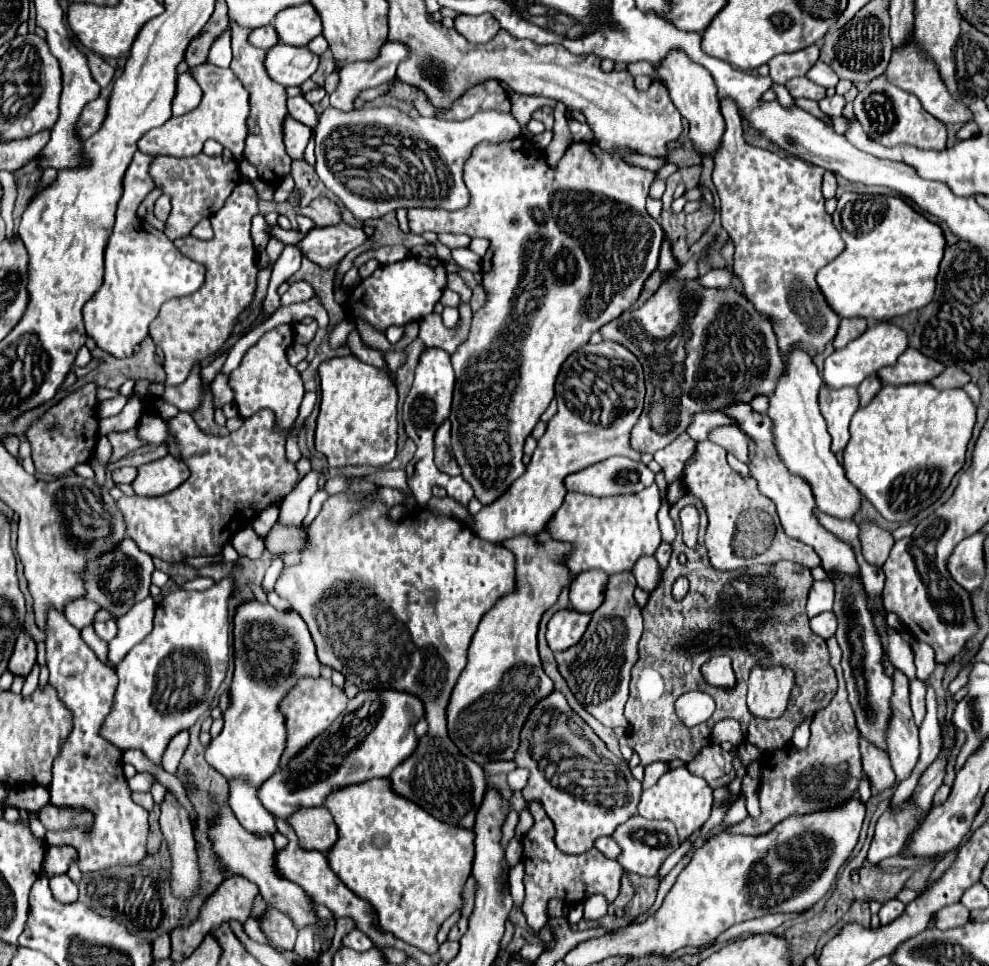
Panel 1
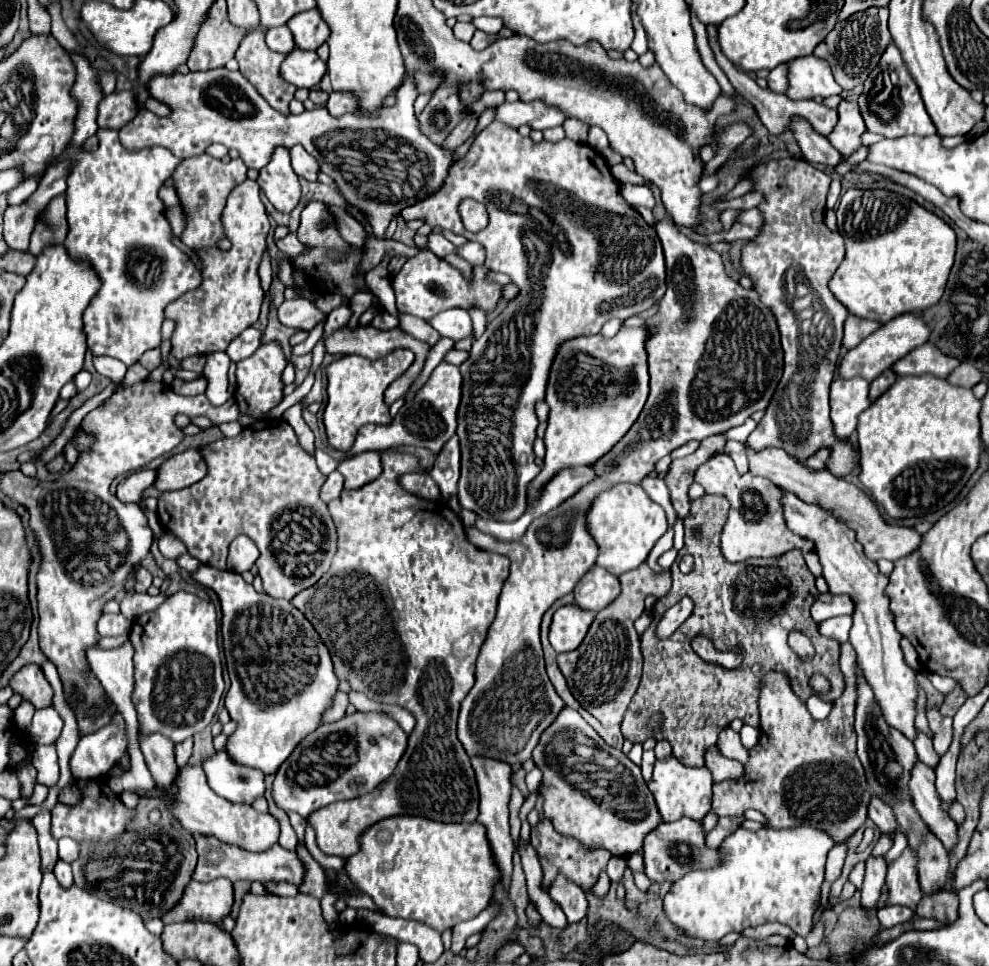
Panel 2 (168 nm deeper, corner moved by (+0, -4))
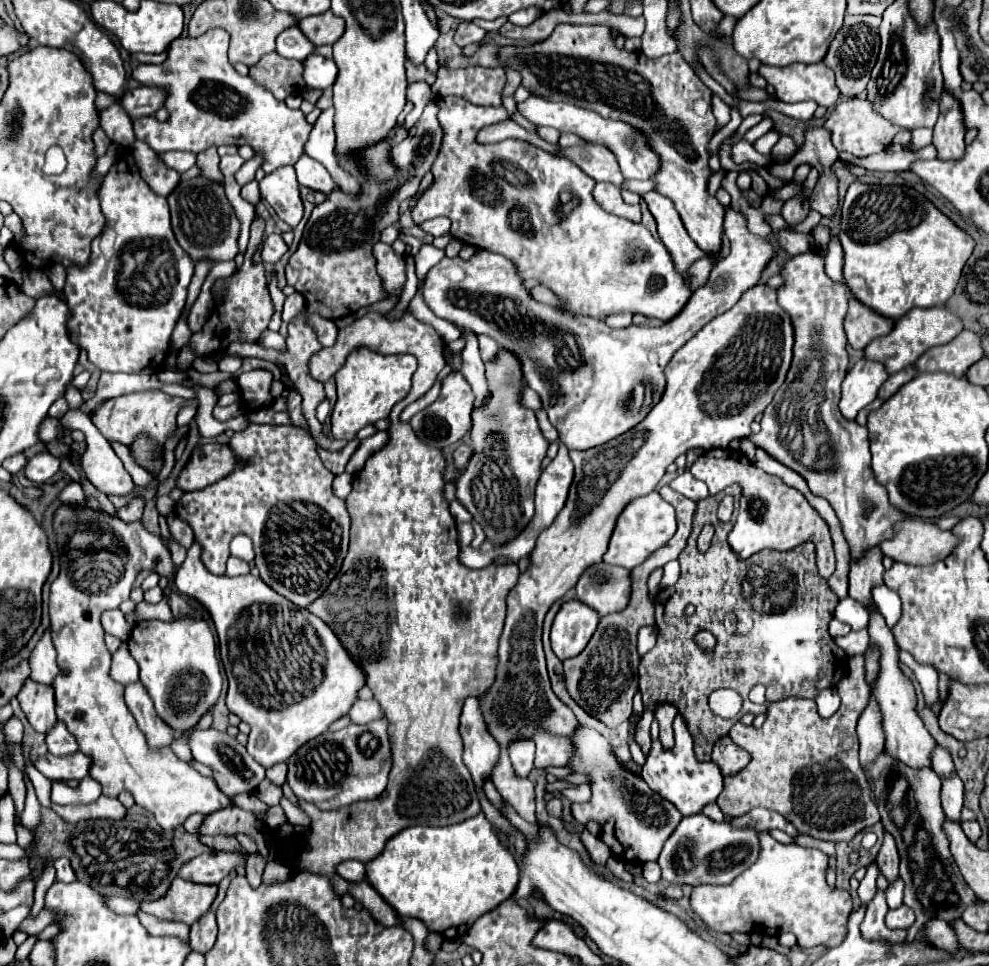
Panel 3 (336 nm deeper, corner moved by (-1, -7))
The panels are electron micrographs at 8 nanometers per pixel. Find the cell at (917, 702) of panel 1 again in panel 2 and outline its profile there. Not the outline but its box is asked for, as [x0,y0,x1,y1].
[913,730,937,768]

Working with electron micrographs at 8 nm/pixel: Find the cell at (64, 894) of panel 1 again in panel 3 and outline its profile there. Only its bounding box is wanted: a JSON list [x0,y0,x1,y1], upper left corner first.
[54,857,76,883]

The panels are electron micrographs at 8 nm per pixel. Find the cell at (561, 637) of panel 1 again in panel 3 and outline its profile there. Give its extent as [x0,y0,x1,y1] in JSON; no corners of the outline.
[552,599,600,661]

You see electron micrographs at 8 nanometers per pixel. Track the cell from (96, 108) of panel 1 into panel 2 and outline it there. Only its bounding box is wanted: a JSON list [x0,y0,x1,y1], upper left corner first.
[97,92,135,130]

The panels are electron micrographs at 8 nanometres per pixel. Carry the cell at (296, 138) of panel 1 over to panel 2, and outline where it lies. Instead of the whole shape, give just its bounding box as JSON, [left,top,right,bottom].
[291,146,319,180]

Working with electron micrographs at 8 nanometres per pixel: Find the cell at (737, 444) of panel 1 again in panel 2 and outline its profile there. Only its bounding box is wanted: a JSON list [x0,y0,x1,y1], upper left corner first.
[745,444,921,562]

